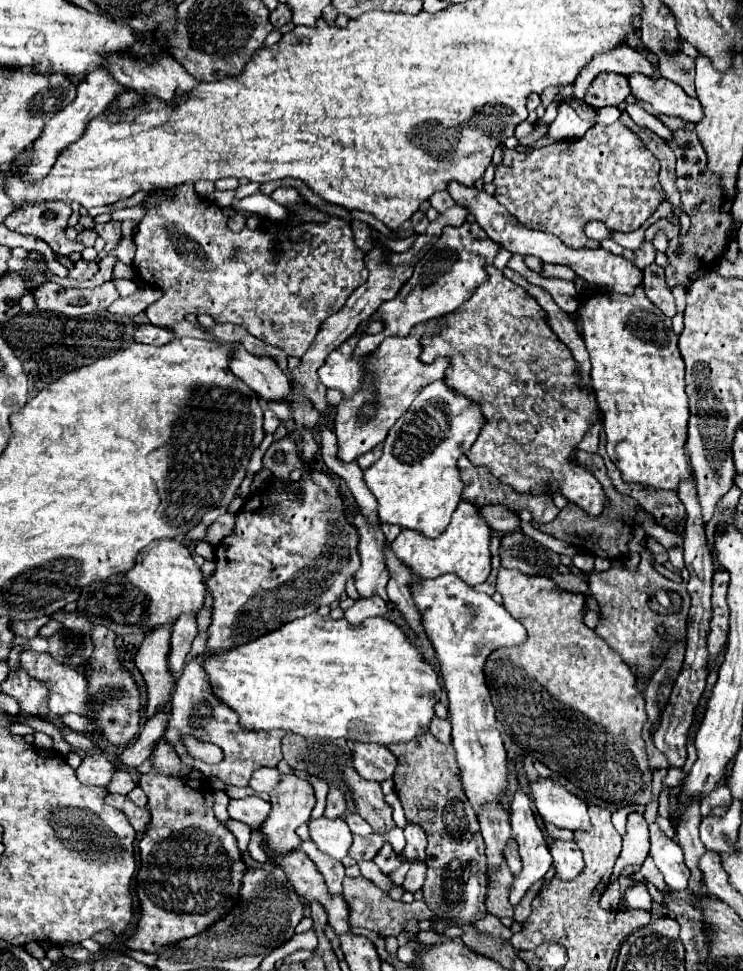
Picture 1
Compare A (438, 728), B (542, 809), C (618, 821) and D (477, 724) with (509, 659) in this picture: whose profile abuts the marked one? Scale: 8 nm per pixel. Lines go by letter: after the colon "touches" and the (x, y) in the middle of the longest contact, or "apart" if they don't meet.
A: apart
B: touches (556, 780)
C: touches (629, 805)
D: touches (486, 661)

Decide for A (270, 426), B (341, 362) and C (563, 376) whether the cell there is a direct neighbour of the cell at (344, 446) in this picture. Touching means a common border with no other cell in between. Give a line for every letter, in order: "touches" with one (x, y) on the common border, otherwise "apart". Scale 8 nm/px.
A: apart
B: touches (358, 389)
C: touches (436, 357)

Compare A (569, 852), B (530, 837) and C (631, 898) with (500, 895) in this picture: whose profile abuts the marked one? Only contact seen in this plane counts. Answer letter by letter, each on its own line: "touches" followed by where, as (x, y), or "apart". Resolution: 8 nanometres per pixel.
A: apart
B: touches (509, 892)
C: apart

